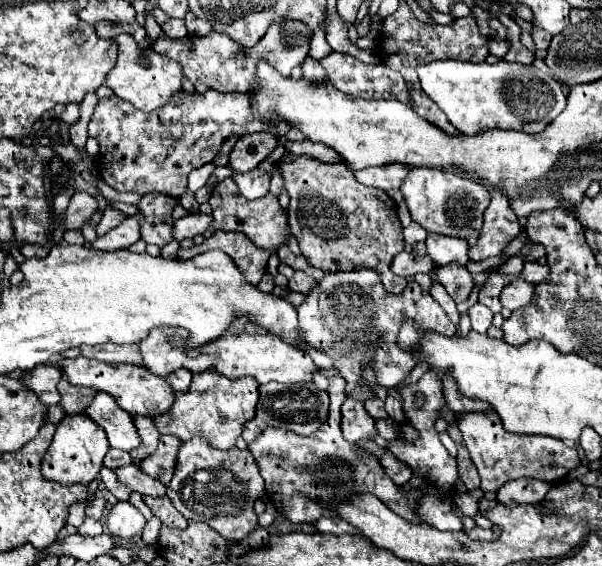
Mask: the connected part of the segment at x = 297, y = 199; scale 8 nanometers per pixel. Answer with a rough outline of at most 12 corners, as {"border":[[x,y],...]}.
{"border":[[287,153],[289,227],[311,267],[373,269],[403,251],[395,201],[347,165]]}

